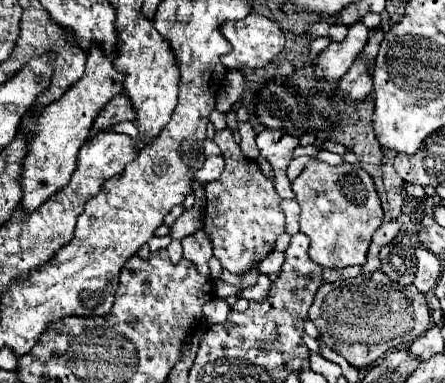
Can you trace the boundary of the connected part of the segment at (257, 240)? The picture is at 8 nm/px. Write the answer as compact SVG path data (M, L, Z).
M230 127L216 131L214 141L222 149L226 167L220 179L204 187L208 199L204 209L204 231L212 239L214 257L222 267L230 273L246 273L274 249L276 237L286 229L286 217L280 209L282 199L278 199L272 179L262 173L260 165L242 155Z

